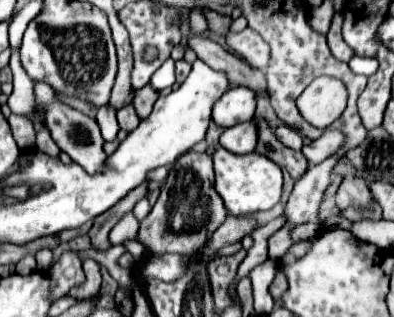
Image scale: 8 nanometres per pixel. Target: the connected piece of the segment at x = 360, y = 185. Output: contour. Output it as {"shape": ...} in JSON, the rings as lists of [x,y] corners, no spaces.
{"shape":[[[344,177],[338,187],[338,193],[336,193],[338,209],[368,205],[370,199],[372,199],[372,195],[370,195],[368,183],[360,177]]]}

